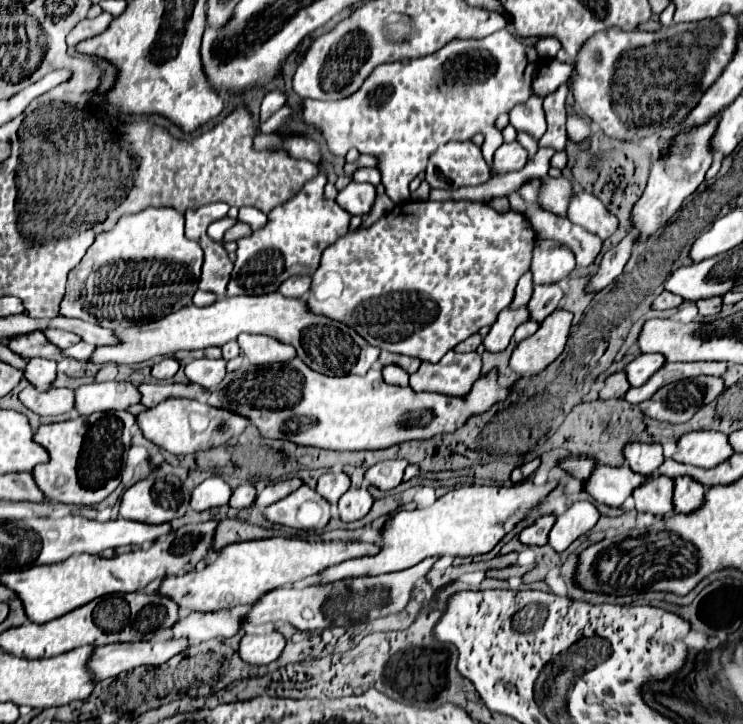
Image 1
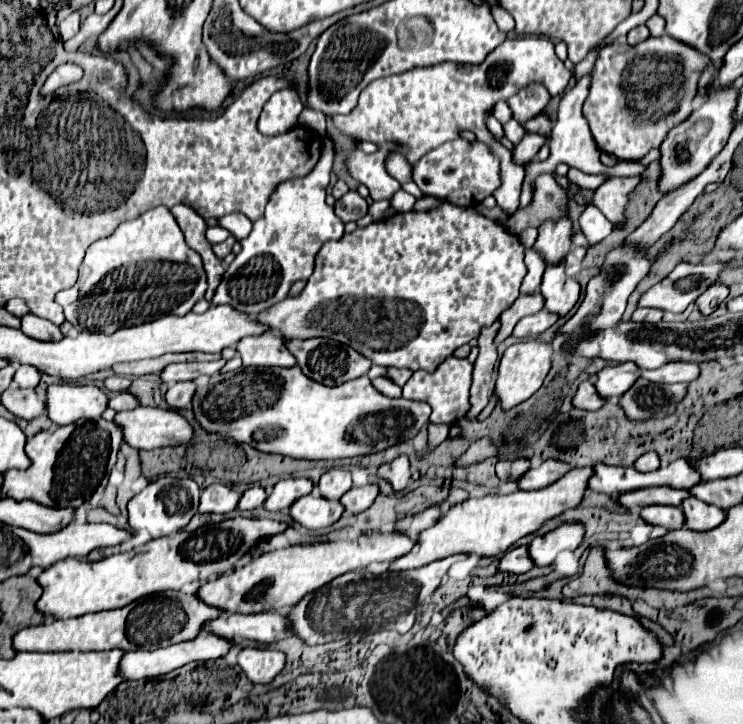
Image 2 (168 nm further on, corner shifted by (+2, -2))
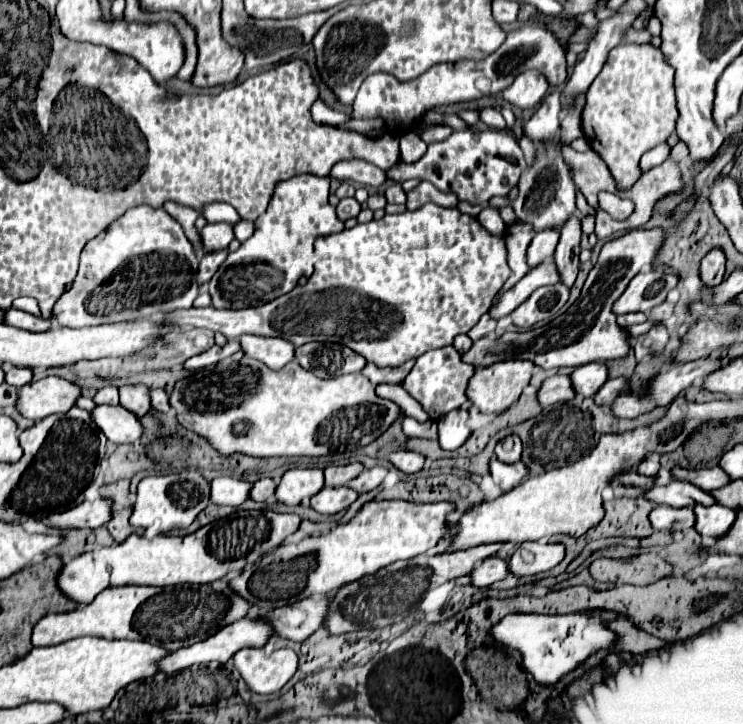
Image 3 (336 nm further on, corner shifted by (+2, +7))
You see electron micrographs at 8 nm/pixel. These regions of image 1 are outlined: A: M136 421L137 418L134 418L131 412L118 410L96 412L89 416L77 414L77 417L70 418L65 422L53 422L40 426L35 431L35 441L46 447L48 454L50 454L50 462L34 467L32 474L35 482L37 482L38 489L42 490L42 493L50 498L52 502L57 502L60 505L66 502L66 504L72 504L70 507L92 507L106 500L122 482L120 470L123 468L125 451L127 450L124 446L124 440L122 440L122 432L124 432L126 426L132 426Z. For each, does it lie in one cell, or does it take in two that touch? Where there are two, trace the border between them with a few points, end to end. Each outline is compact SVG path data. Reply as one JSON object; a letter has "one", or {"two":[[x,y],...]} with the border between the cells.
{"A":"one"}

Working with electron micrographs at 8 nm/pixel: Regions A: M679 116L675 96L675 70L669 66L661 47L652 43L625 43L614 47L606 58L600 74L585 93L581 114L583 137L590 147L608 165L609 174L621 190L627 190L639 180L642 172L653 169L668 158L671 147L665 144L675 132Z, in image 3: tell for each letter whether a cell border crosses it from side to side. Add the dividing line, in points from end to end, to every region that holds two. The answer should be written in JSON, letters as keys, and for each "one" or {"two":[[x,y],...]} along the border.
{"A":{"two":[[664,144],[660,143],[650,148],[640,158],[638,166],[643,171]]}}

